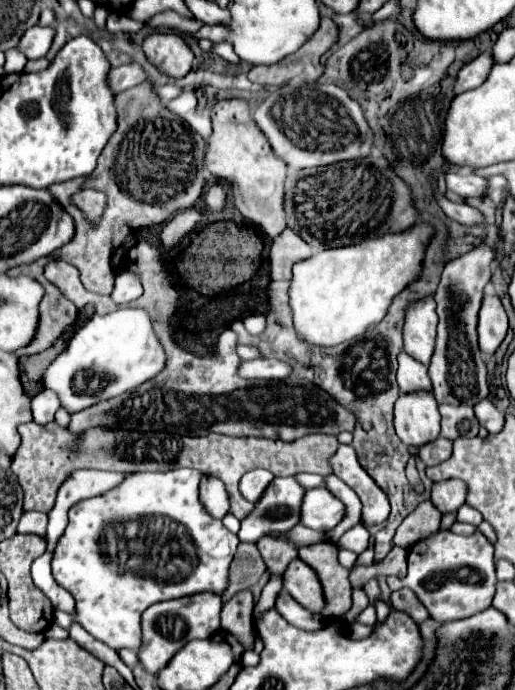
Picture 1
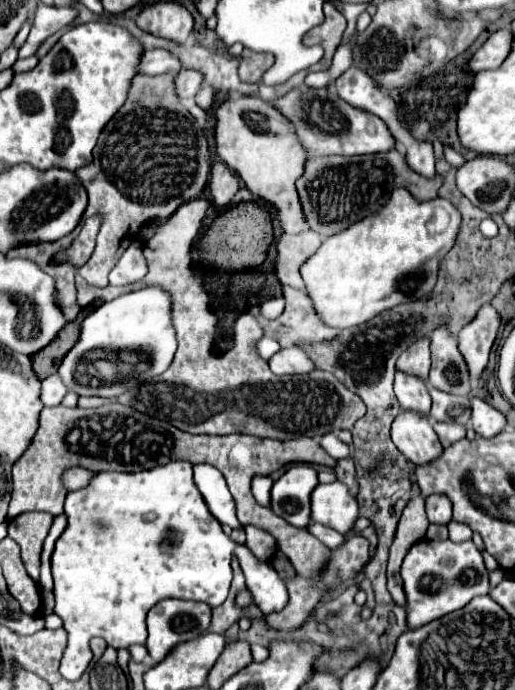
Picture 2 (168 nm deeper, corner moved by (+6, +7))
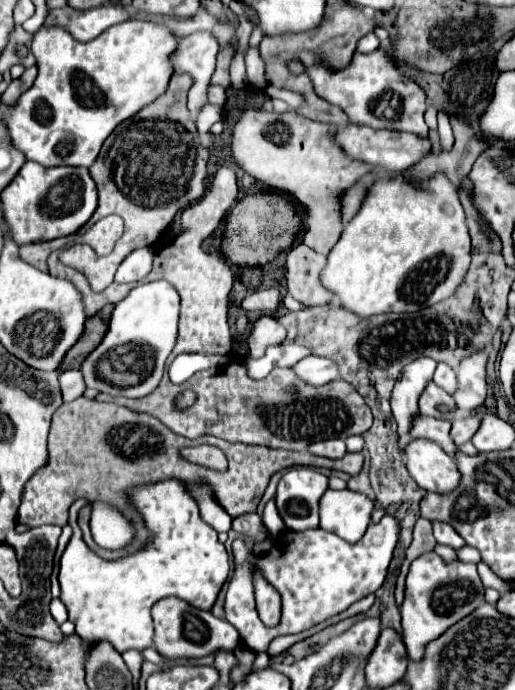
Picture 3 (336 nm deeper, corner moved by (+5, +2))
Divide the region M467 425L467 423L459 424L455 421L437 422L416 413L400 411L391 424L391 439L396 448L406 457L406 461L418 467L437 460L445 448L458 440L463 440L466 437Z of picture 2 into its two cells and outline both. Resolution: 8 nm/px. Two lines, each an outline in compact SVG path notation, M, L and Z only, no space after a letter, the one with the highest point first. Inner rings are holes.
M400 411L392 422L391 439L406 461L416 467L437 460L444 450L433 430L433 420L409 411Z
M433 421L433 430L438 435L438 439L442 443L442 447L448 448L454 442L463 440L466 437L467 423L459 424L453 422L437 422Z

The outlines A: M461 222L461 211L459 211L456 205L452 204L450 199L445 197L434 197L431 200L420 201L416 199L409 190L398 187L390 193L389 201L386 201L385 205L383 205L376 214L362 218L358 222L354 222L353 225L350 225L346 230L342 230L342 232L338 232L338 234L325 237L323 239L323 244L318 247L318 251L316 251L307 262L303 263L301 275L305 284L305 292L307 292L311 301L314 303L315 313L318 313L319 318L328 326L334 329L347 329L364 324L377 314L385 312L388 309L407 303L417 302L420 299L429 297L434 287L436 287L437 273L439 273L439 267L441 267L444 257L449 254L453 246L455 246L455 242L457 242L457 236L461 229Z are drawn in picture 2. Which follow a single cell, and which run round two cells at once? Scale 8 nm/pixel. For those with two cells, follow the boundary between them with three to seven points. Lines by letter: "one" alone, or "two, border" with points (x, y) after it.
A: one

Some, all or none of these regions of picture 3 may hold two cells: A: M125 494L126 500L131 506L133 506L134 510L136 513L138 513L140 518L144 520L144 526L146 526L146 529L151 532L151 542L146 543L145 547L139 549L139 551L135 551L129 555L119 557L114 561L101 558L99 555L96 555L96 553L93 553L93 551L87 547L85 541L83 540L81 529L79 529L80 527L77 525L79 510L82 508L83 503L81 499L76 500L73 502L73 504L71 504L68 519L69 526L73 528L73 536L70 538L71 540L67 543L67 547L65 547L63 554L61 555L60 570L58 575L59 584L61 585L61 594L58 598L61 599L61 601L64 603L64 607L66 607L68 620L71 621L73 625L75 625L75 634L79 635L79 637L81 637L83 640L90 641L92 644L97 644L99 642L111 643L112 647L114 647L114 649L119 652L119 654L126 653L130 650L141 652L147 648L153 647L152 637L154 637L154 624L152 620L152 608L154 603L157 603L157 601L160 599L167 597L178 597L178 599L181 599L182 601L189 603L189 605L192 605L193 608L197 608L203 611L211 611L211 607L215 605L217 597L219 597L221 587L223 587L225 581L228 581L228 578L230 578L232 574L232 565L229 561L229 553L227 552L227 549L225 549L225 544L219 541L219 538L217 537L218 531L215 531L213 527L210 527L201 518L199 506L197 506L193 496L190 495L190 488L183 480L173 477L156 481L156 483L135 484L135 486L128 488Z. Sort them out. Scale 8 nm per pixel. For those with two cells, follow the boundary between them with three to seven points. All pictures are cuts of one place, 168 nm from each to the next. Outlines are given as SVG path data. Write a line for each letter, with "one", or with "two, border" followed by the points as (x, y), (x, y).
A: one

